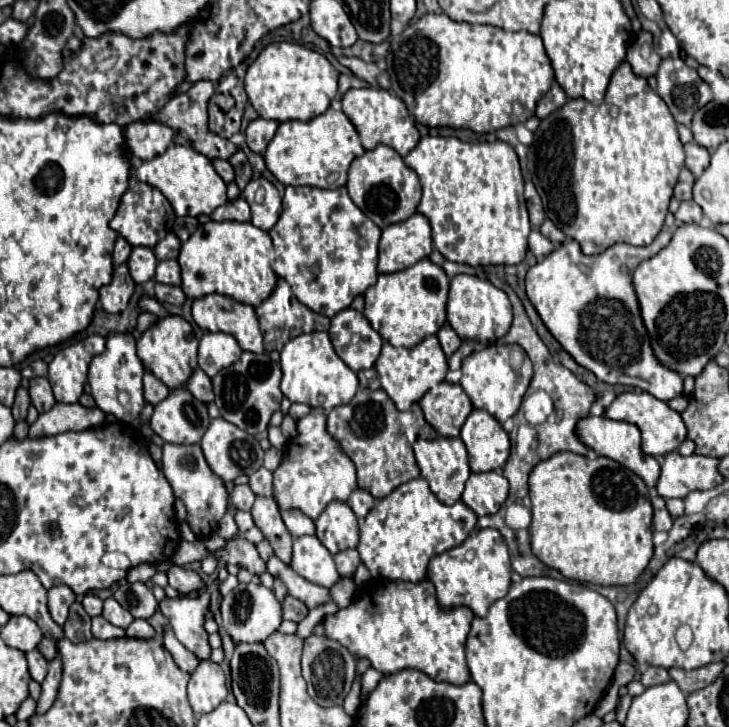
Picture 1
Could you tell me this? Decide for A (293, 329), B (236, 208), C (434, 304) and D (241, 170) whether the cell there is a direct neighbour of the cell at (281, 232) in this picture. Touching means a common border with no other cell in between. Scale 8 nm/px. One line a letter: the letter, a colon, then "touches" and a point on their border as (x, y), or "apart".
A: touches (300, 301)
B: apart
C: touches (371, 285)
D: apart

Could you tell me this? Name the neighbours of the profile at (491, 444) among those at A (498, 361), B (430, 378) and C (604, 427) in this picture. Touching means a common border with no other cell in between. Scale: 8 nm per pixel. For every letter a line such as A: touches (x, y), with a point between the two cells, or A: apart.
A: touches (489, 413)
B: apart
C: apart

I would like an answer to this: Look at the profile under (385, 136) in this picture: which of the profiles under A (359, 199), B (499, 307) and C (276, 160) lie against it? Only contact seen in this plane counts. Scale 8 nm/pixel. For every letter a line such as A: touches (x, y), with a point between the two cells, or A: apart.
A: touches (386, 145)
B: apart
C: touches (353, 126)

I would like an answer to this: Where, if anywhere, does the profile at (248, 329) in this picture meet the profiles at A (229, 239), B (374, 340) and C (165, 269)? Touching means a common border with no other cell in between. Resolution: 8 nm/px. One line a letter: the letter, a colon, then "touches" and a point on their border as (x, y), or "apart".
A: touches (228, 296)
B: apart
C: apart

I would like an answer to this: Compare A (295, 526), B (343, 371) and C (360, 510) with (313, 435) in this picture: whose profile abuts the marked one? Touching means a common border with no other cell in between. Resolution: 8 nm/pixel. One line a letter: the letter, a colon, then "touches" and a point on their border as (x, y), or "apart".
A: touches (300, 510)
B: touches (320, 408)
C: touches (351, 493)

